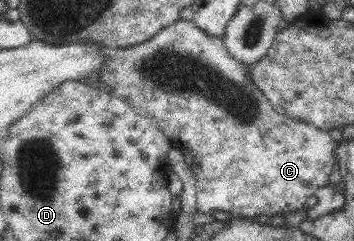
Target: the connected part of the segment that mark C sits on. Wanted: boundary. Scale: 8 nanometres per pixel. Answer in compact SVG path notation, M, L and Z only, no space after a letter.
M178 19L148 42L113 51L99 75L101 87L125 99L139 114L153 118L172 147L192 156L198 213L223 210L243 217L286 214L304 208L316 189L329 184L336 142L328 131L276 113L262 91L246 77L242 63L228 53L221 38L203 32L193 20Z

